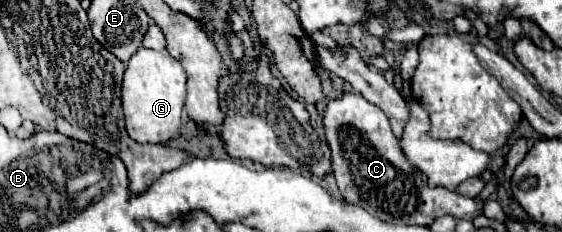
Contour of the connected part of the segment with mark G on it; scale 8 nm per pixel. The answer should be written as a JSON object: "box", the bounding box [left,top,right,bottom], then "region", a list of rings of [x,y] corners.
{"box":[122,47,186,143],"region":[[[140,47],[124,71],[122,111],[128,135],[138,143],[162,143],[176,139],[182,127],[182,109],[186,99],[186,73],[182,65],[164,51]]]}

